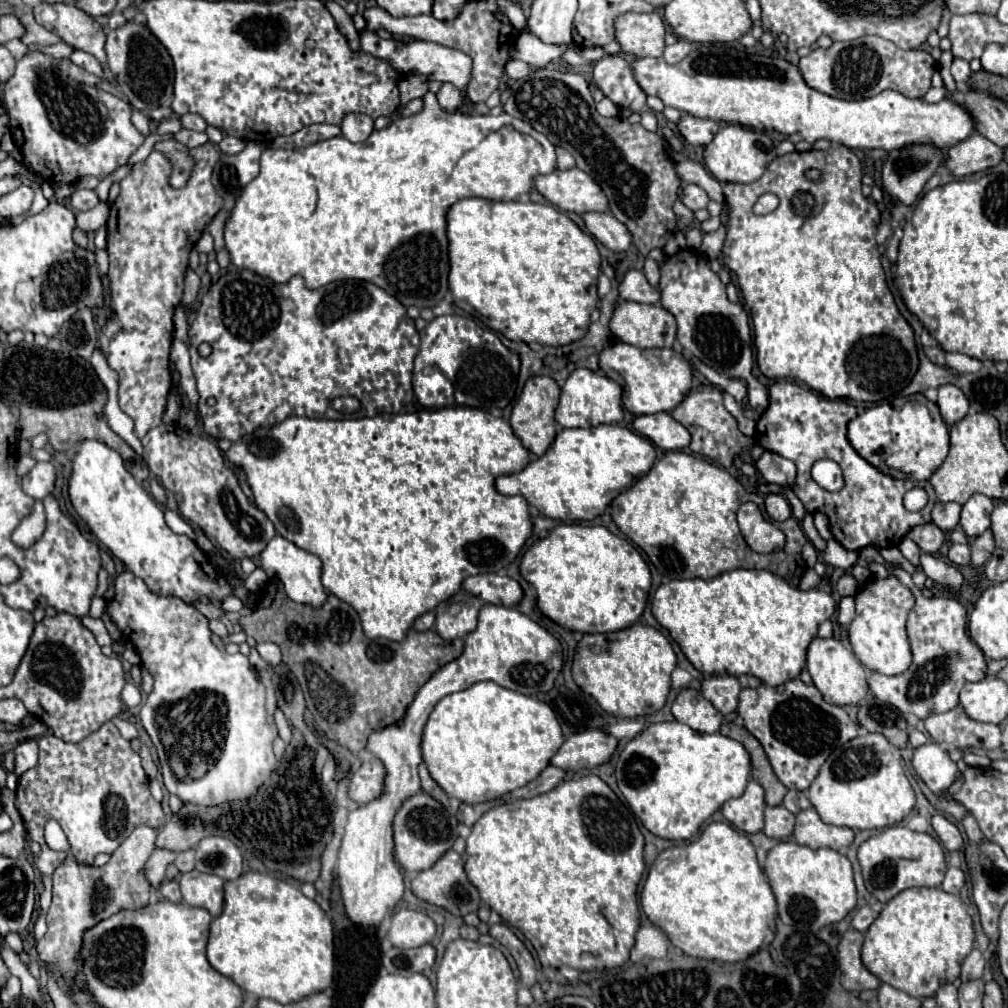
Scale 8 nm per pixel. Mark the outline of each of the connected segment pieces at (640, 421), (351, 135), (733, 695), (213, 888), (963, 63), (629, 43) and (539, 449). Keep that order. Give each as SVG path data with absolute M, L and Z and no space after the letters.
M659 412L651 416L639 416L633 422L635 430L649 438L655 446L663 450L681 450L687 448L691 442L689 430L679 424L669 412Z
M347 114L343 118L341 132L349 142L363 142L373 132L373 118L367 114Z
M711 676L703 680L703 686L701 686L701 694L707 700L711 700L711 704L715 704L715 708L723 716L737 710L739 692L741 692L741 686L735 676Z
M195 870L181 874L179 878L183 902L189 906L205 908L211 912L211 916L219 916L223 912L223 884L223 878L207 876Z
M955 58L953 64L951 64L951 74L953 74L955 82L967 82L971 78L969 62L967 60L961 60L961 58Z
M623 14L615 22L617 42L625 54L633 56L663 56L665 22L659 14Z
M533 376L533 378L527 380L517 404L513 406L511 428L517 434L517 438L523 442L523 446L535 456L543 456L547 452L547 448L553 444L555 436L557 436L555 408L559 404L559 396L561 396L561 388L553 378Z

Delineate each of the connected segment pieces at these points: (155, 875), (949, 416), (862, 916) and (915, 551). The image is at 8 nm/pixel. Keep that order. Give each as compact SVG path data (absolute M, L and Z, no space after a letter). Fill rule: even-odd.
M155 850L151 858L145 864L145 880L151 884L151 888L159 888L165 880L165 868L175 860L175 852L163 852Z
M945 384L939 388L939 400L937 400L937 406L941 410L941 416L943 420L953 426L955 422L959 422L967 410L969 410L969 400L967 396L963 394L961 388L953 386L953 384Z
M873 902L873 904L863 906L863 908L857 910L857 914L853 916L851 926L853 926L855 930L859 930L859 932L867 932L867 928L869 928L869 926L873 924L873 920L879 916L881 908L883 908L881 902Z
M903 538L903 542L899 544L899 550L901 550L901 554L911 562L911 564L919 564L919 554L921 554L921 550L919 550L919 546L911 540L911 538Z

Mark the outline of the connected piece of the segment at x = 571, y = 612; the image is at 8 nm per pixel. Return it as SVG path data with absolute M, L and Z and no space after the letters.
M561 523L547 538L533 544L523 554L521 576L535 586L537 606L545 616L567 630L579 630L583 634L607 634L629 628L641 618L651 590L651 572L637 548L603 526L585 523Z

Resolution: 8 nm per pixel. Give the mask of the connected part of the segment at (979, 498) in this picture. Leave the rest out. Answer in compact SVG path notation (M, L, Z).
M973 494L967 504L963 504L961 526L969 538L977 538L991 526L993 500L985 494Z

